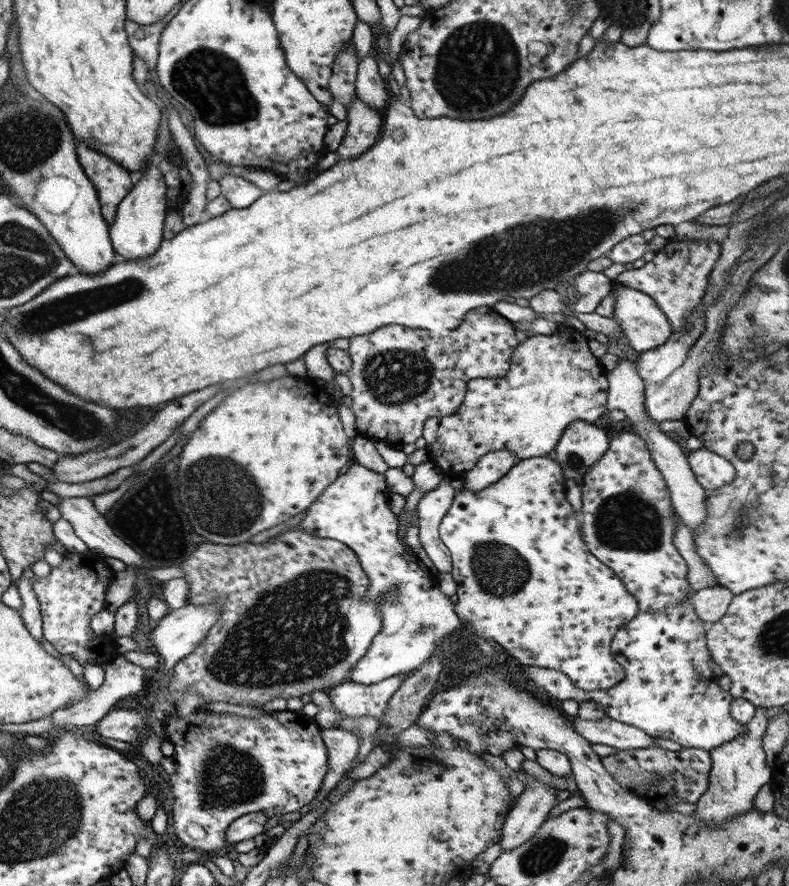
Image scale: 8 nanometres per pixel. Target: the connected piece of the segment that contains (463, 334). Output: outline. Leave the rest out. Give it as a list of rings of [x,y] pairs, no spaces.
[[[483,306],[466,312],[457,328],[445,332],[445,336],[394,324],[379,327],[365,335],[352,336],[346,350],[351,365],[345,375],[351,383],[349,409],[355,416],[358,436],[385,441],[390,445],[415,442],[422,436],[423,423],[429,416],[449,416],[461,406],[469,381],[475,378],[505,377],[513,349],[518,346],[514,334],[511,321],[503,318],[492,307]]]

